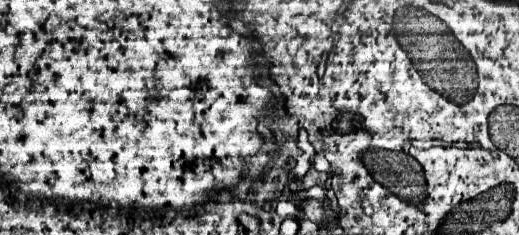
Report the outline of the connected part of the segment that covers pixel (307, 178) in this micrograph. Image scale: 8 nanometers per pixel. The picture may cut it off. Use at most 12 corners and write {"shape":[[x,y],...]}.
{"shape":[[313,164],[303,177],[307,190],[315,184],[324,187],[329,174],[318,172]]}

